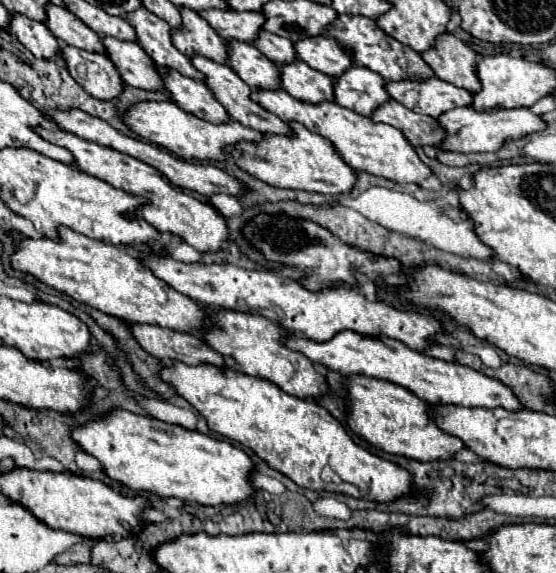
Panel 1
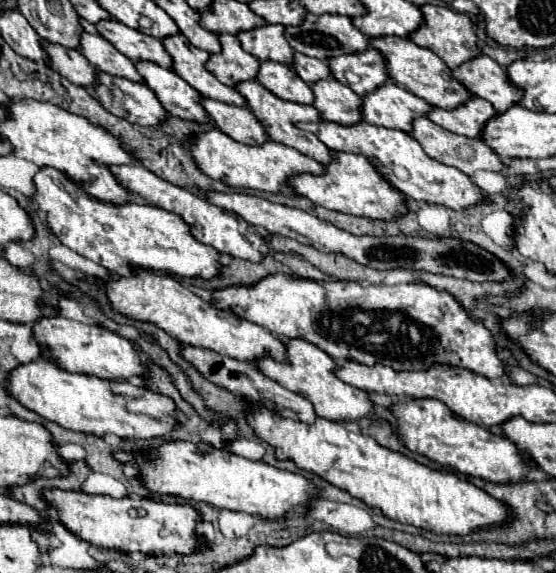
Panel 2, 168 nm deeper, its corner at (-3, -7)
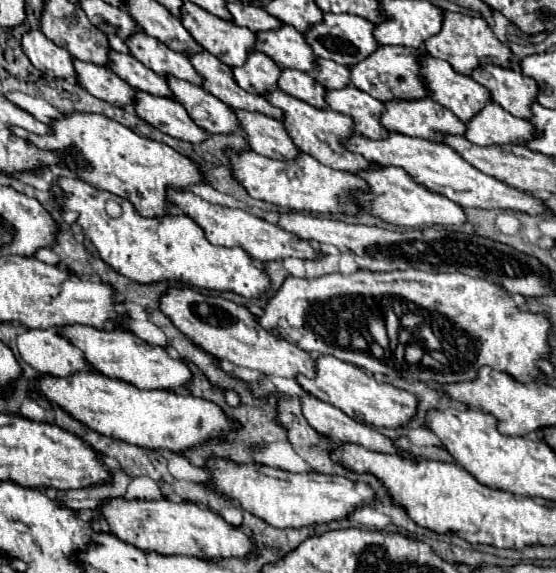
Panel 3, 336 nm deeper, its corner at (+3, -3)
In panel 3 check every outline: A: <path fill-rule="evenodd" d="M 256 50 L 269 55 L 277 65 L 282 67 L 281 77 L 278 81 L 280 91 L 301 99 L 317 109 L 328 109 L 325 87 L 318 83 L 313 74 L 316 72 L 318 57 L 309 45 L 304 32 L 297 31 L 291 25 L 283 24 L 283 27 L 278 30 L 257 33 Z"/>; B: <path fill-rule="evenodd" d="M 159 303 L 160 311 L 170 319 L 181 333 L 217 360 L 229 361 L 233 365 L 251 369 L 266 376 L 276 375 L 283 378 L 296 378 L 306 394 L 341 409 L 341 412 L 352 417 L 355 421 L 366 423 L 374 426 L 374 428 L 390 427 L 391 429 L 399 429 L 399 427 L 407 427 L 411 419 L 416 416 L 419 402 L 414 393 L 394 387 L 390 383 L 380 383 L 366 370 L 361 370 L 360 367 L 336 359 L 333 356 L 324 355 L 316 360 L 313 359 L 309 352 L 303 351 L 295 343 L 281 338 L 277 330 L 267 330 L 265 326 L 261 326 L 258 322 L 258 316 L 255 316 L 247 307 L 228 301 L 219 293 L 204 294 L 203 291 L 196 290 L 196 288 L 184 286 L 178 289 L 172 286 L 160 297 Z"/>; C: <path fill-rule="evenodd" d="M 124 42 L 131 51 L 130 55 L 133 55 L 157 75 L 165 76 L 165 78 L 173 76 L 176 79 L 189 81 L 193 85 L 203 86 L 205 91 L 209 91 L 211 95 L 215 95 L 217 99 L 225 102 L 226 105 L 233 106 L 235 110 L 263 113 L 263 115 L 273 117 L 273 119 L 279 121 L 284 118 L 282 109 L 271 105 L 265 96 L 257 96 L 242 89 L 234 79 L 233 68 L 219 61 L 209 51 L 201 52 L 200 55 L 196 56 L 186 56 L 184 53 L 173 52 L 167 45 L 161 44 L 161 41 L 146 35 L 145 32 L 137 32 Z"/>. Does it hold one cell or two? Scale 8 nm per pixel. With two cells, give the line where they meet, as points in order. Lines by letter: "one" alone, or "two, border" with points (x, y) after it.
A: two, border (282, 69), (294, 68), (312, 73)
B: two, border (316, 360), (315, 375), (312, 378), (304, 375), (299, 375), (296, 378)
C: two, border (189, 56), (188, 59), (202, 78), (203, 85)

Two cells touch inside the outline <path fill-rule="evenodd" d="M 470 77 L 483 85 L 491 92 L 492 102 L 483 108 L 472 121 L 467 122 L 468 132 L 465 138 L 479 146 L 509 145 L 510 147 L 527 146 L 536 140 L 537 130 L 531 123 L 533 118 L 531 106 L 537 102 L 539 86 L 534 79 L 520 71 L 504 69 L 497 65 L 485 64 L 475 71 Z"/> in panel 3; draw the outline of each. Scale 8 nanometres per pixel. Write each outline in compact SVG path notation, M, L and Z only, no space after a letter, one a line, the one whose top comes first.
M485 64L470 77L491 92L492 102L523 119L533 118L531 106L537 102L539 86L534 79L520 71L504 69L497 65Z
M495 102L483 108L472 121L468 121L465 138L479 146L527 146L536 140L537 130L530 120L515 117Z

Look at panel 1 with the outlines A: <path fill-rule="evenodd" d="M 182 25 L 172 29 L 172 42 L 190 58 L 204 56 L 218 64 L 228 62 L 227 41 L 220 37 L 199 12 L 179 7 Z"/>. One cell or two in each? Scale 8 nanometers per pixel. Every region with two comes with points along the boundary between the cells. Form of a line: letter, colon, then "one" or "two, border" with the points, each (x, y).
A: one

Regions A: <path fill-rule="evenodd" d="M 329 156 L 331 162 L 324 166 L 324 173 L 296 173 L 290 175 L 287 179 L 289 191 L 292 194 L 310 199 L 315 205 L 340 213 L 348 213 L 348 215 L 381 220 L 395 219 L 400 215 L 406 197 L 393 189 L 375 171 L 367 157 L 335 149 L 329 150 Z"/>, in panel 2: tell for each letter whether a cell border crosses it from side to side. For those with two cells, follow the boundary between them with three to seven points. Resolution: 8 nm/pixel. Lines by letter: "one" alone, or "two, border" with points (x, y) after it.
A: one

